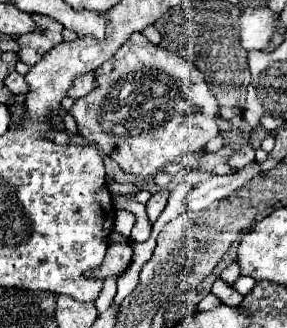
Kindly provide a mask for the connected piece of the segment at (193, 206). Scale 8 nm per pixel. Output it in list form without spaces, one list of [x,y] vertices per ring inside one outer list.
[[[250,162],[248,166],[244,166],[238,172],[232,172],[226,176],[210,176],[210,178],[198,182],[186,198],[186,208],[190,212],[198,212],[202,208],[208,208],[216,200],[226,198],[228,194],[238,190],[242,184],[246,184],[250,178],[258,176],[260,166],[262,166],[260,162]]]

